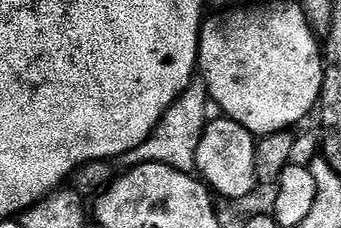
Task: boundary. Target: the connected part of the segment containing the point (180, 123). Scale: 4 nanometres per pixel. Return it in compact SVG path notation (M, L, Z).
M193 79L190 87L172 104L170 110L160 119L160 125L152 131L134 150L119 157L121 169L136 168L139 164L165 164L174 166L174 170L196 172L196 147L209 123L206 118L206 102L209 99L208 90L201 79Z

